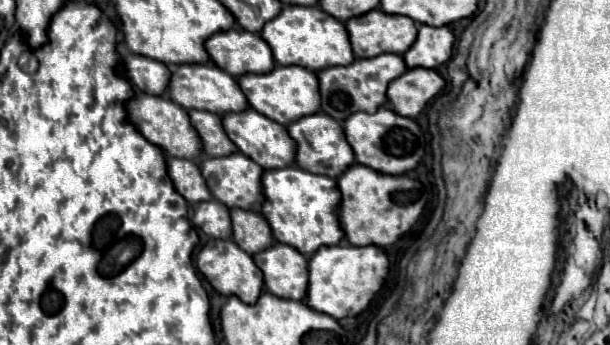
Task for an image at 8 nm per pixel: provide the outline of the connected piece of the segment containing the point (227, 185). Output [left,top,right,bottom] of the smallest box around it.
[202,152,264,212]

